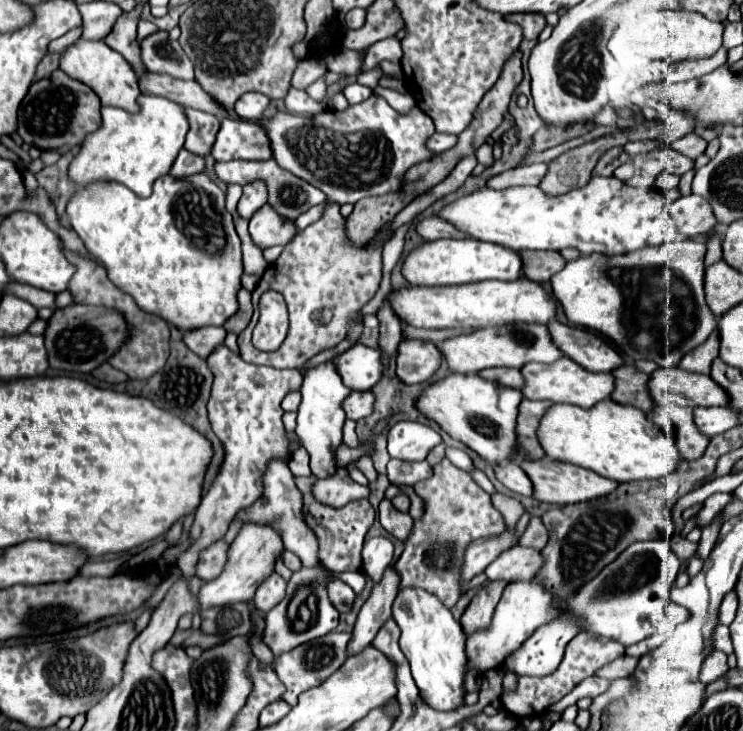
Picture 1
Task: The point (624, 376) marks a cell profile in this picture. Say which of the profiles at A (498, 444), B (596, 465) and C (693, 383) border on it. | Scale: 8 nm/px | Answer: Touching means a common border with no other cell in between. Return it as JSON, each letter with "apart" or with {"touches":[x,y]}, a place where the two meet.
{"A":"apart","B":{"touches":[628,405]},"C":{"touches":[648,391]}}

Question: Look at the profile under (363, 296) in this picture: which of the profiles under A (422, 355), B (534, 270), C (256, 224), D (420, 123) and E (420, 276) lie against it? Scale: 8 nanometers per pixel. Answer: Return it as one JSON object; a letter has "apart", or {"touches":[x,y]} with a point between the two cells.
{"A":"apart","B":"apart","C":{"touches":[291,239]},"D":{"touches":[333,201]},"E":"apart"}

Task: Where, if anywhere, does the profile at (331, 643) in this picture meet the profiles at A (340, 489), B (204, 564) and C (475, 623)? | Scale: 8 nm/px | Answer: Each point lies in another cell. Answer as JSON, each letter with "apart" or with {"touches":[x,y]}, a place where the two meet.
{"A":"apart","B":"apart","C":"apart"}

